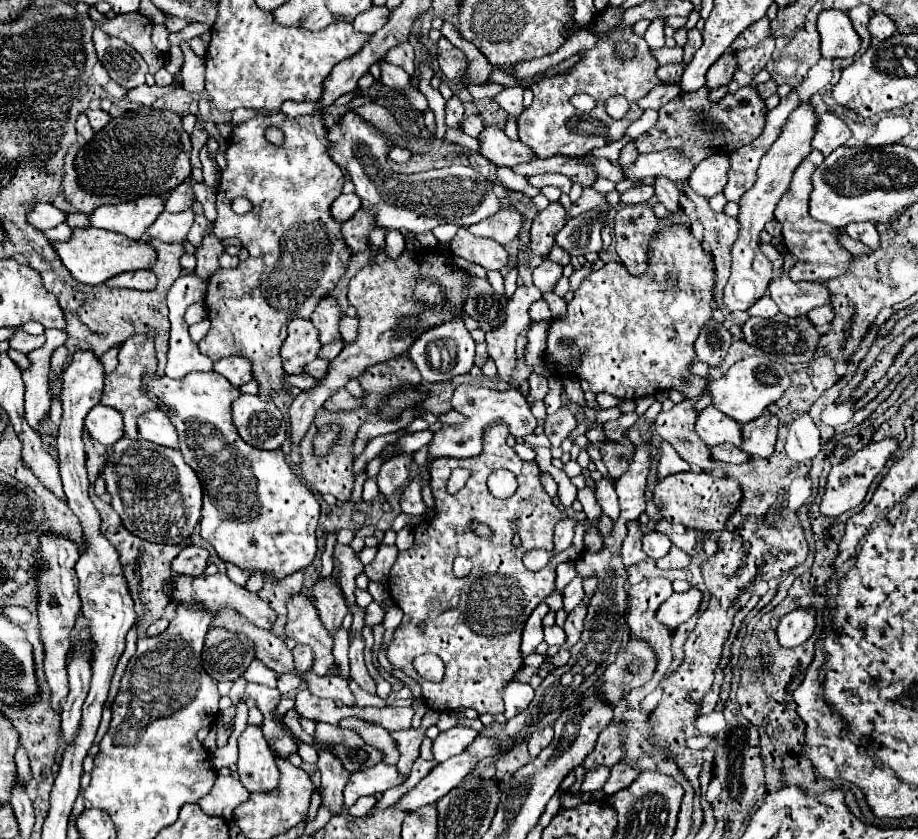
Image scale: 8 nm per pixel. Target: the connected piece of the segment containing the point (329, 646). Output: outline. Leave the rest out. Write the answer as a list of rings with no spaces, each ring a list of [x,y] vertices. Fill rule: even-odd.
[[[295,594],[291,602],[287,602],[289,618],[285,624],[287,638],[293,638],[297,644],[307,644],[313,650],[313,666],[311,670],[319,676],[325,676],[329,666],[333,664],[333,638],[327,634],[323,622],[319,622],[319,612],[311,604],[309,596]]]

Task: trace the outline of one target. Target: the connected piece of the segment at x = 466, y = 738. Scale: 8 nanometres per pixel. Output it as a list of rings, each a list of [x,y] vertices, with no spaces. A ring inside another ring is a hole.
[[[455,726],[447,732],[441,732],[435,740],[433,740],[433,760],[437,762],[445,762],[447,758],[463,752],[471,742],[473,738],[477,736],[477,730],[471,730],[471,728],[463,728],[463,726]]]

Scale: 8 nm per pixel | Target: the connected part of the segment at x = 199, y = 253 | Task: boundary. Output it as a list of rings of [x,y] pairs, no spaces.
[[[205,236],[201,240],[201,246],[195,248],[195,256],[197,256],[195,272],[197,272],[197,276],[201,276],[205,280],[211,278],[219,270],[217,258],[219,258],[219,254],[223,250],[225,248],[223,248],[223,244],[221,244],[221,240],[217,236]]]

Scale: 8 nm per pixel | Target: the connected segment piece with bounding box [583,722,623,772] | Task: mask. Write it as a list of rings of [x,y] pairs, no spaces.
[[[611,722],[599,734],[595,750],[591,754],[587,754],[587,758],[583,760],[583,768],[589,772],[595,766],[607,766],[607,768],[611,768],[613,764],[617,764],[623,758],[623,748],[621,748],[621,738],[619,736],[621,736],[619,722]]]

